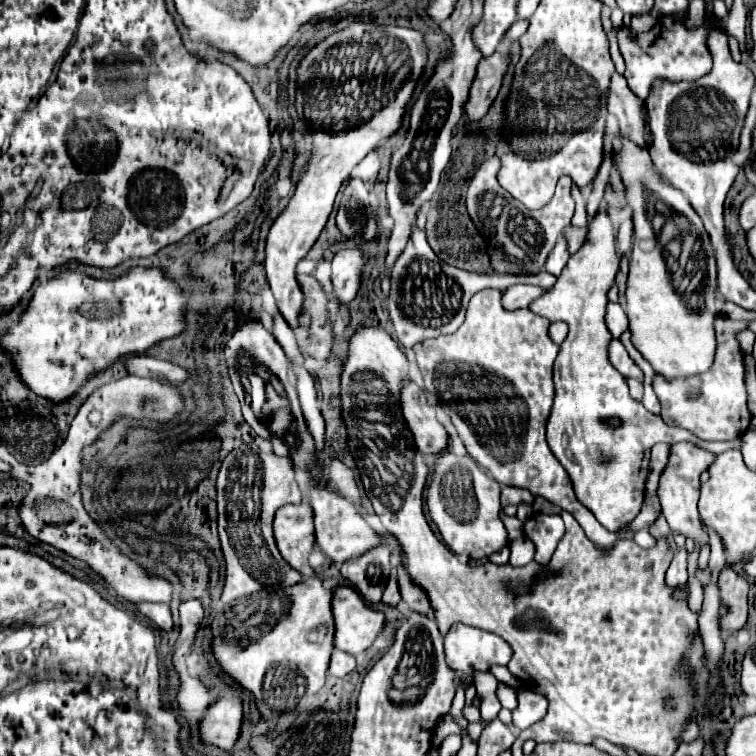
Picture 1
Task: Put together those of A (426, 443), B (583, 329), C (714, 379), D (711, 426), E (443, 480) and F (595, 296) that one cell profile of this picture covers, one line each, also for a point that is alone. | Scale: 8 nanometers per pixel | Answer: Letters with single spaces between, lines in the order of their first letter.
A
B F
C D
E

